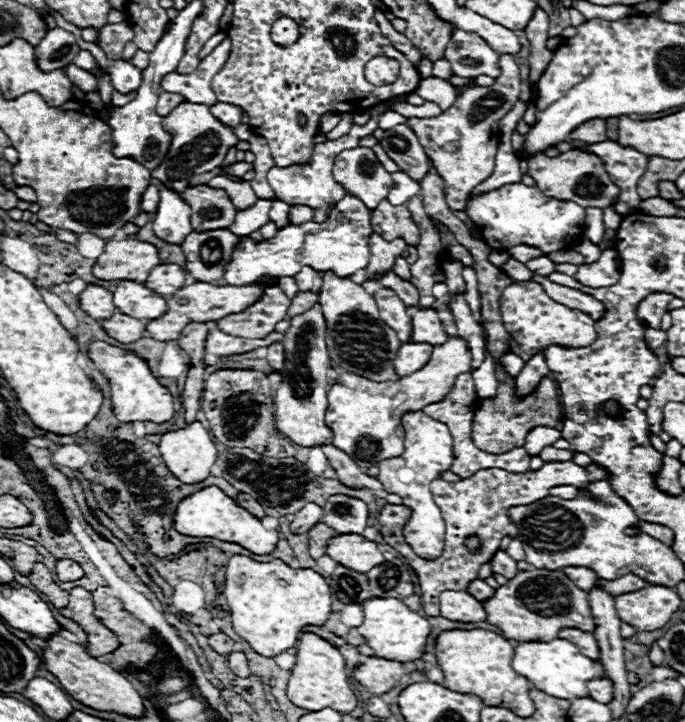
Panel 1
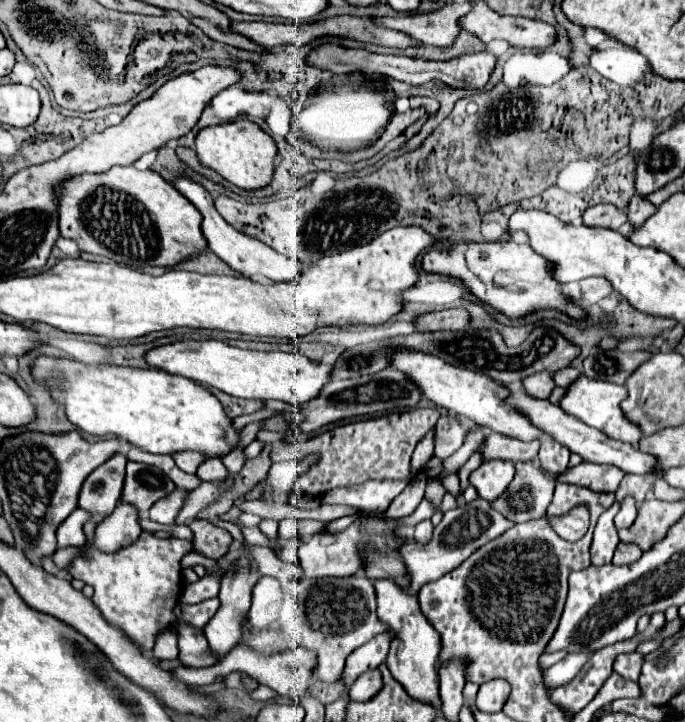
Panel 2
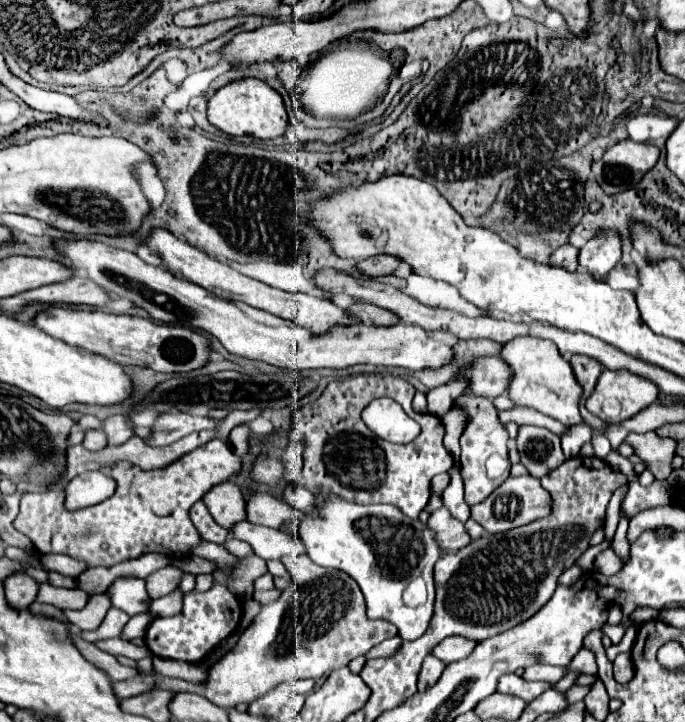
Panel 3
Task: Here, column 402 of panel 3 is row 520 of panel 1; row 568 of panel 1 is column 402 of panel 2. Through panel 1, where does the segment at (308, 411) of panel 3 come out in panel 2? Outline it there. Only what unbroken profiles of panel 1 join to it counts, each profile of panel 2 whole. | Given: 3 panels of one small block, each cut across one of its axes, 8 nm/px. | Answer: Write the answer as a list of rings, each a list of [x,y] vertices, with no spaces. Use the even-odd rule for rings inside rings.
[[[414,408],[400,414],[388,414],[372,420],[344,424],[316,438],[310,438],[308,442],[282,444],[278,450],[272,452],[272,462],[302,460],[308,454],[318,454],[318,462],[314,462],[308,472],[300,474],[294,486],[296,492],[304,492],[310,496],[322,496],[332,488],[362,484],[374,478],[402,480],[410,474],[410,458],[416,444],[424,438],[428,430],[436,426],[438,418],[440,412],[436,408]]]

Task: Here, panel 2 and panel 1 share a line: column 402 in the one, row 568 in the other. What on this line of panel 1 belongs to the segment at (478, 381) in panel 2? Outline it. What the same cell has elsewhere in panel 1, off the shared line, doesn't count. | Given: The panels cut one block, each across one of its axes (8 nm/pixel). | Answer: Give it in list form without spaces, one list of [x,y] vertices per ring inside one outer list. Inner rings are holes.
[[[340,534],[332,538],[326,552],[338,564],[362,574],[384,562],[378,544],[362,538],[360,534]]]

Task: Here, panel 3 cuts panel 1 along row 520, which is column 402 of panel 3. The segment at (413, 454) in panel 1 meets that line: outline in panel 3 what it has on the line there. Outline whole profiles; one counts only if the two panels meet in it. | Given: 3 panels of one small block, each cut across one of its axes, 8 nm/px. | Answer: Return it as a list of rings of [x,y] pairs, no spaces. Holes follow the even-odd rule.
[[[376,398],[362,412],[364,424],[382,440],[408,444],[416,438],[416,422],[392,398]]]

